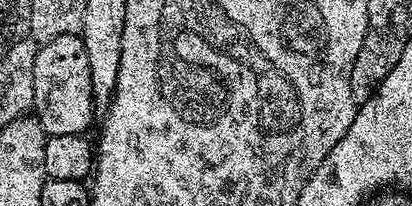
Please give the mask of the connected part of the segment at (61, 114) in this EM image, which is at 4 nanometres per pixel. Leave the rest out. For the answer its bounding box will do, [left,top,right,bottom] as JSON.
[33,33,93,137]

